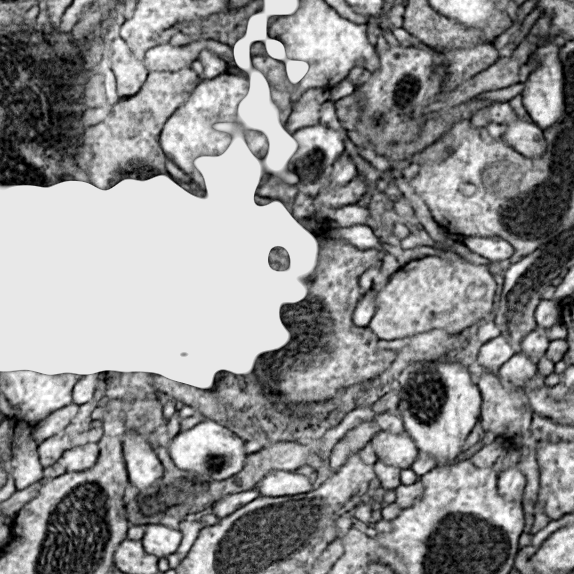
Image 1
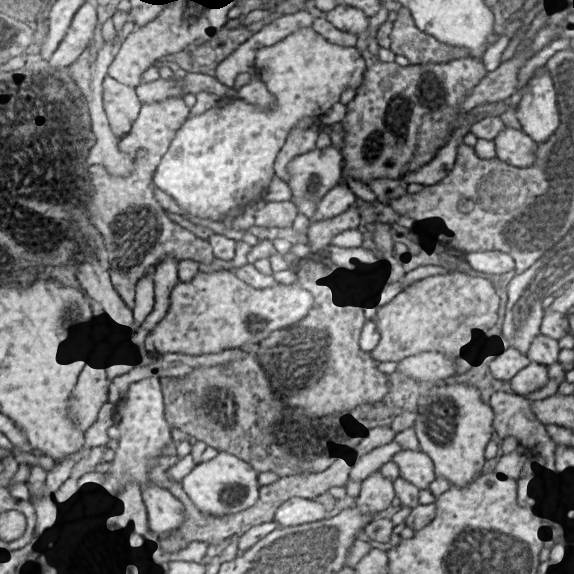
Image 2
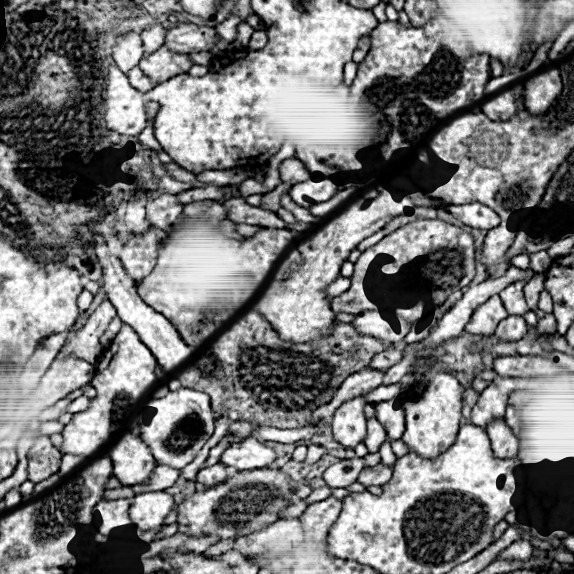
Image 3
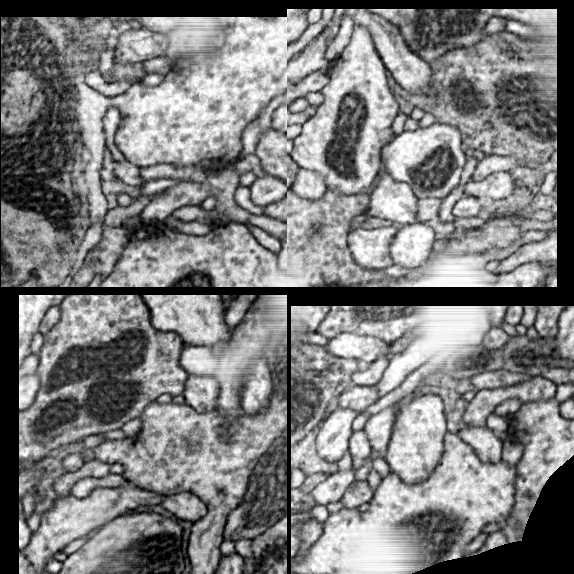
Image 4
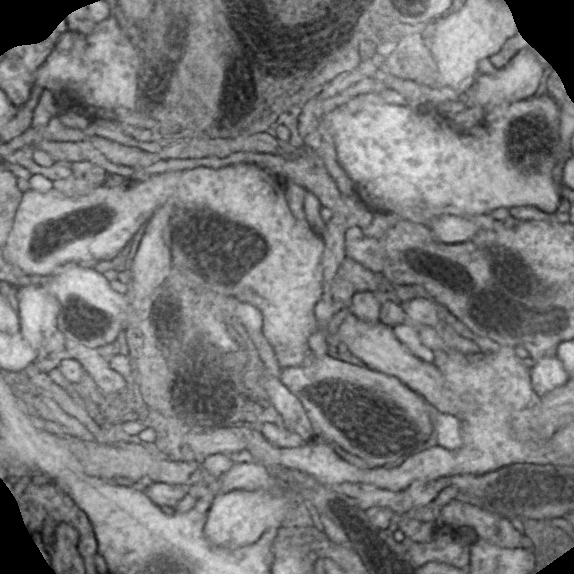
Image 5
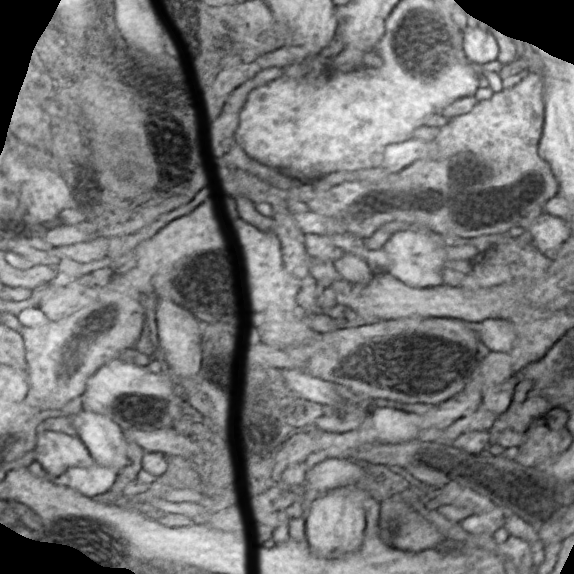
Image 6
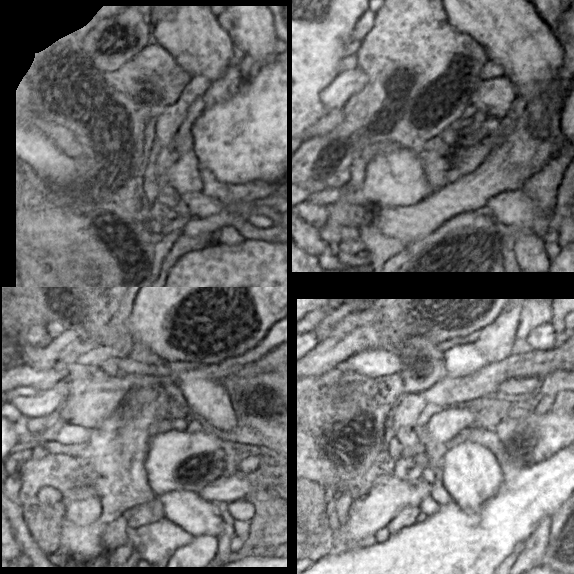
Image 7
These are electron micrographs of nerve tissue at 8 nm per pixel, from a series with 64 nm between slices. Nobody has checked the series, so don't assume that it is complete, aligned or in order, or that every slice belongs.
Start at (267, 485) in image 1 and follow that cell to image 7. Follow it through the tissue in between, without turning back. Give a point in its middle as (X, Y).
(225, 490)

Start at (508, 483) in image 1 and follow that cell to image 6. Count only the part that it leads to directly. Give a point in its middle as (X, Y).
(403, 528)

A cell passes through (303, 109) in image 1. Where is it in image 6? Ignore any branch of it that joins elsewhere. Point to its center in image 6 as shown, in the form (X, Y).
(483, 178)

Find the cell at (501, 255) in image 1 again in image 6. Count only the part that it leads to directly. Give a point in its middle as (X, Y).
(498, 334)

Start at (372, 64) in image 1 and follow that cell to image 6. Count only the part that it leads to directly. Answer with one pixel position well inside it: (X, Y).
(309, 127)

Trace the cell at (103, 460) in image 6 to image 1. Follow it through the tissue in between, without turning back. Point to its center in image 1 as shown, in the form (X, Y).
(145, 470)

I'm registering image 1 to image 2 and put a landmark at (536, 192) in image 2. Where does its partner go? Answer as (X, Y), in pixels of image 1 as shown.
(538, 180)

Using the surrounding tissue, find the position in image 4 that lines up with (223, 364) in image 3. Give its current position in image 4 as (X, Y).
(475, 94)

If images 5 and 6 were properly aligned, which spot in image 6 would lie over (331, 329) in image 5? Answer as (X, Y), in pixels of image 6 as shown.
(330, 305)

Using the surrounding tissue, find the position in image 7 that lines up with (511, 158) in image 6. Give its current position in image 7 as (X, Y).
(432, 47)

